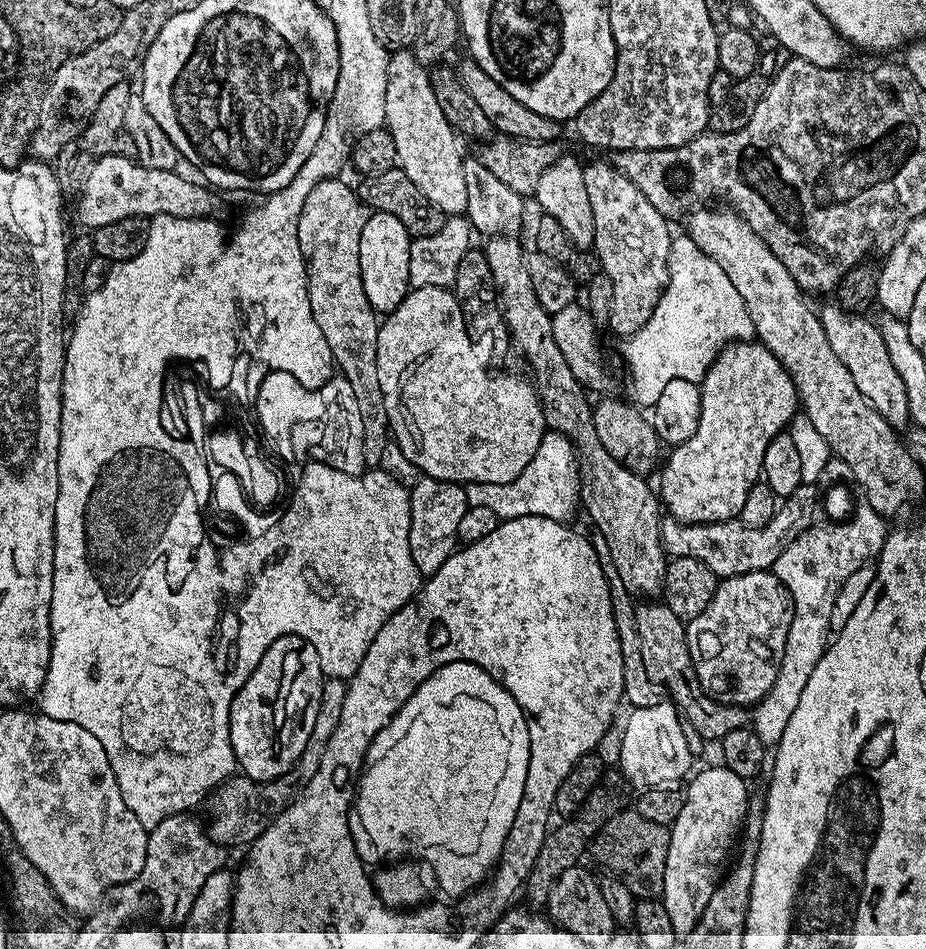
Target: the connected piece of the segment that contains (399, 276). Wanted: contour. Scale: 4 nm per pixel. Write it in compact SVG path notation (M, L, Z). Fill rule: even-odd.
M372 212L366 226L362 226L362 238L358 238L358 262L362 274L362 286L366 290L366 298L370 306L378 314L391 314L404 301L410 290L408 279L410 278L410 246L413 239L413 236L406 230L406 226L402 226L402 222L394 218L394 214Z

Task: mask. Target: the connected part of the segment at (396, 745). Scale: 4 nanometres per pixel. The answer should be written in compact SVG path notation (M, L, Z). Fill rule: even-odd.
M464 660L450 662L450 664L452 668L442 666L434 670L432 676L426 678L426 682L422 682L422 686L414 690L414 694L410 694L410 698L400 707L398 714L394 714L391 722L372 740L372 745L368 747L368 754L364 757L354 793L354 819L350 823L350 834L356 852L365 865L391 866L411 860L425 860L436 875L437 886L446 895L452 896L448 898L464 898L489 879L490 873L496 867L496 861L500 859L500 851L504 849L506 834L510 834L510 826L514 826L514 814L518 814L518 806L522 802L527 768L524 764L516 764L516 760L512 760L516 752L508 748L508 724L504 724L504 708L488 708L488 692L480 696L480 692L476 692L476 688L472 688L472 684L464 680Z

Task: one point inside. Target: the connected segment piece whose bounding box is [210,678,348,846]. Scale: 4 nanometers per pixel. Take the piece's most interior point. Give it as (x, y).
(241, 807)

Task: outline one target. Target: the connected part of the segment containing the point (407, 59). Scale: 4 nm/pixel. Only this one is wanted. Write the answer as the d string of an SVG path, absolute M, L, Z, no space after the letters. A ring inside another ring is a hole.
M396 50L388 57L386 114L384 122L394 138L398 166L439 212L459 216L468 211L468 191L462 174L465 157L456 145L457 133L446 122L438 98L434 98L429 69L416 61L410 50Z

